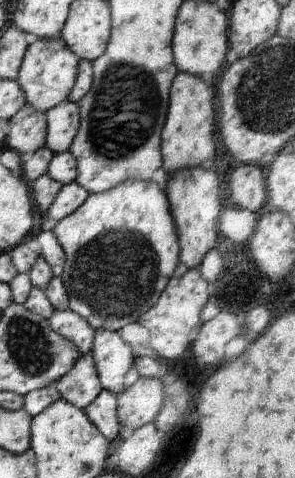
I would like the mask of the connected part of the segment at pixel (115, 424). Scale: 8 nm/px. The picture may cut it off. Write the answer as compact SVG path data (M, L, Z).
M106 389L89 405L85 410L86 415L97 424L98 429L106 436L109 441L118 439L120 431L120 399L115 393Z

